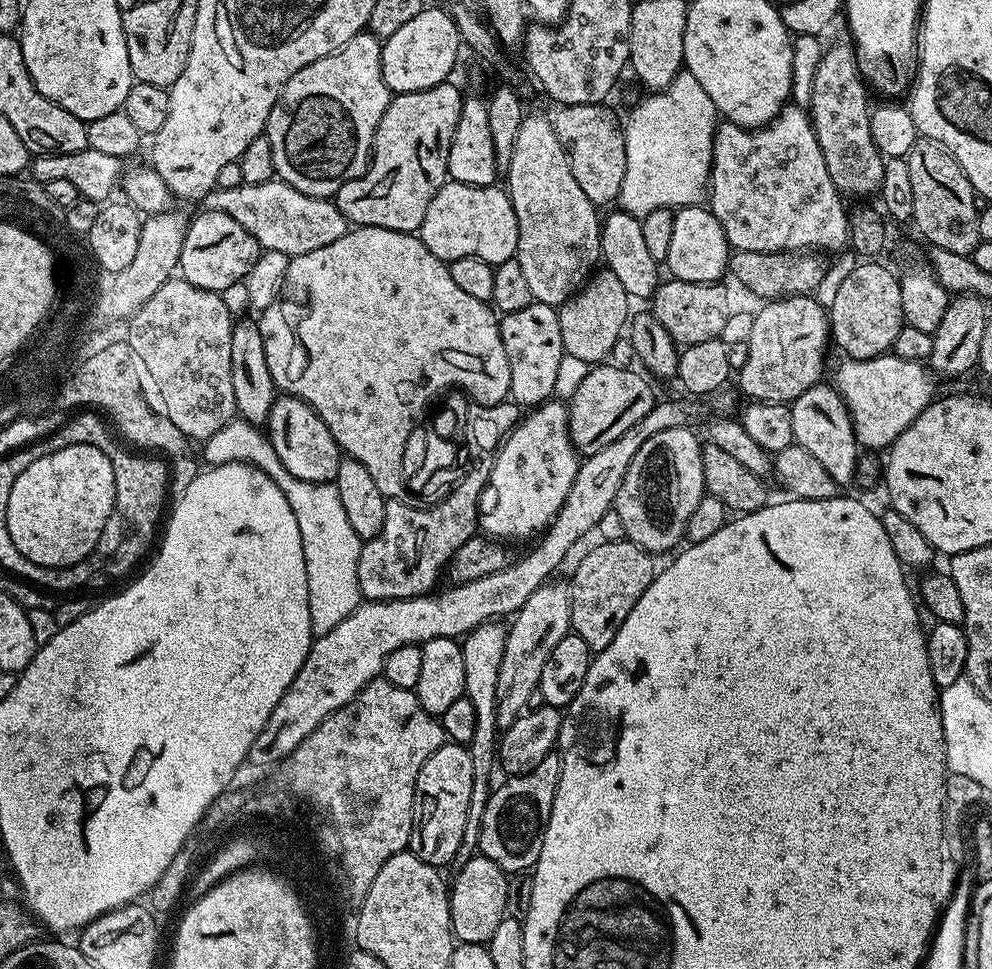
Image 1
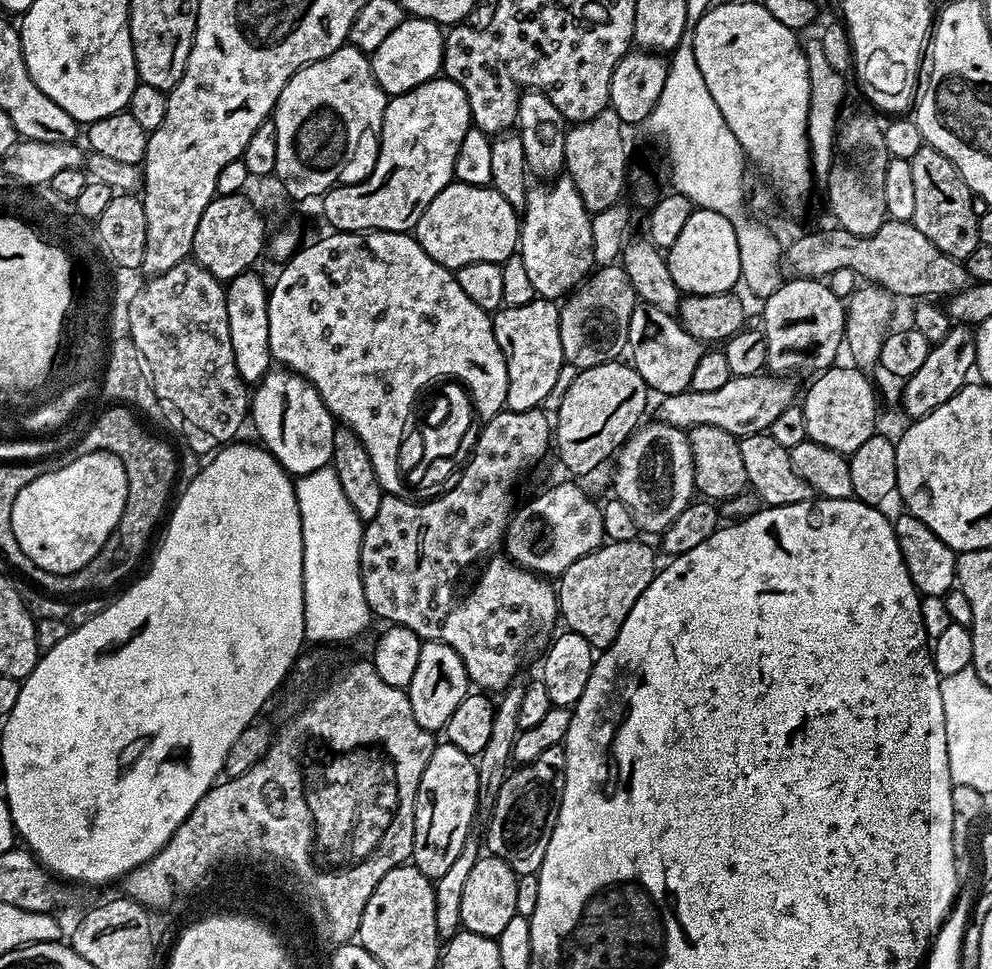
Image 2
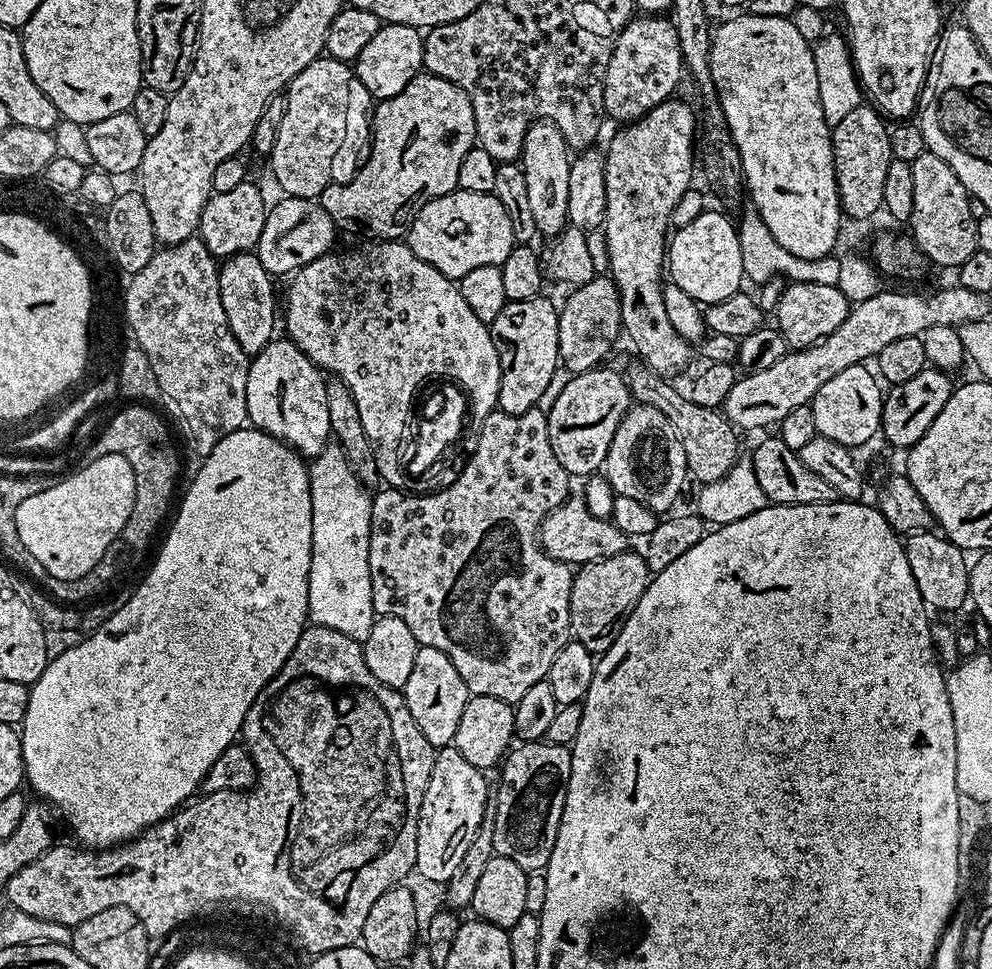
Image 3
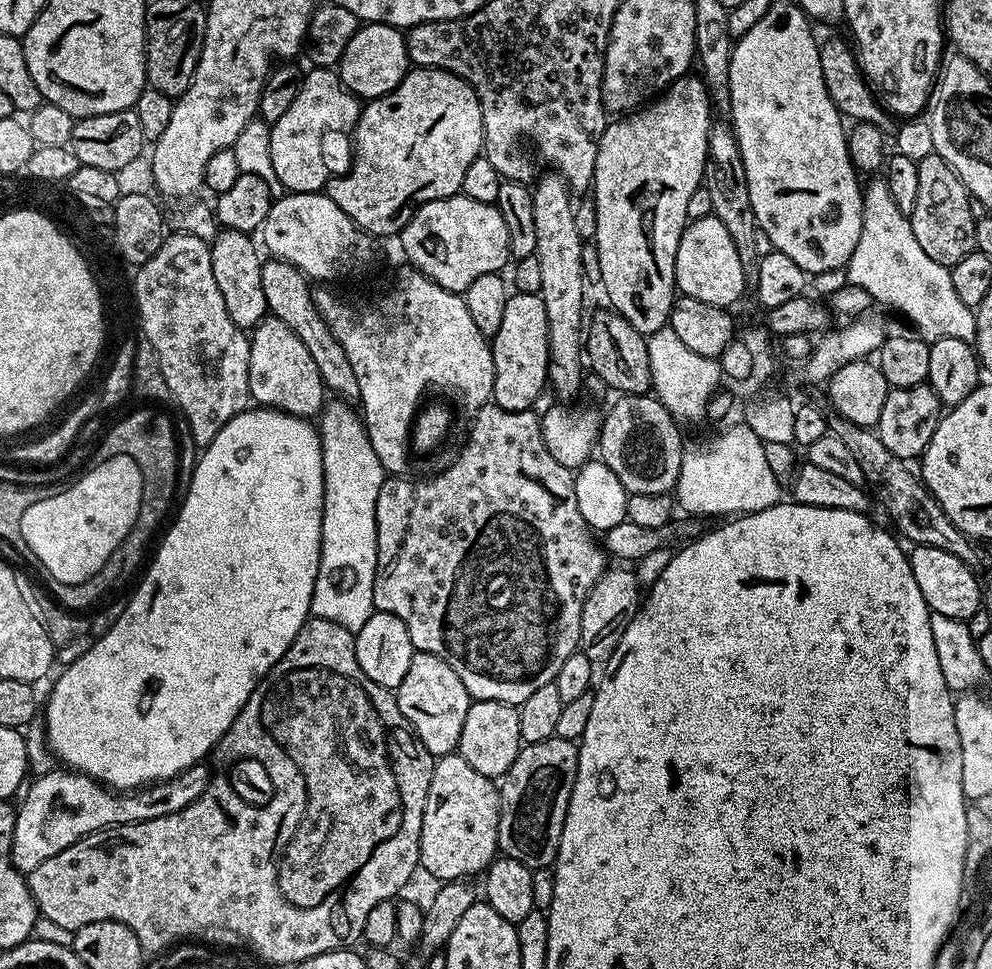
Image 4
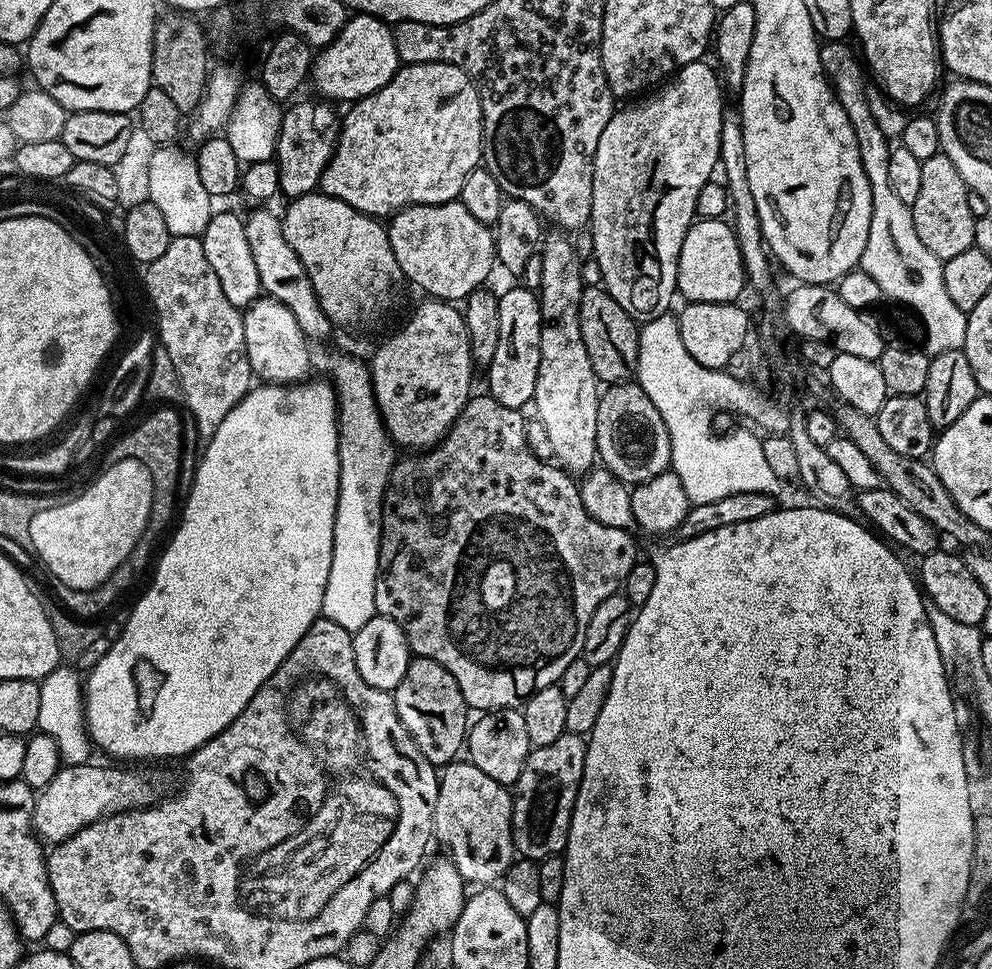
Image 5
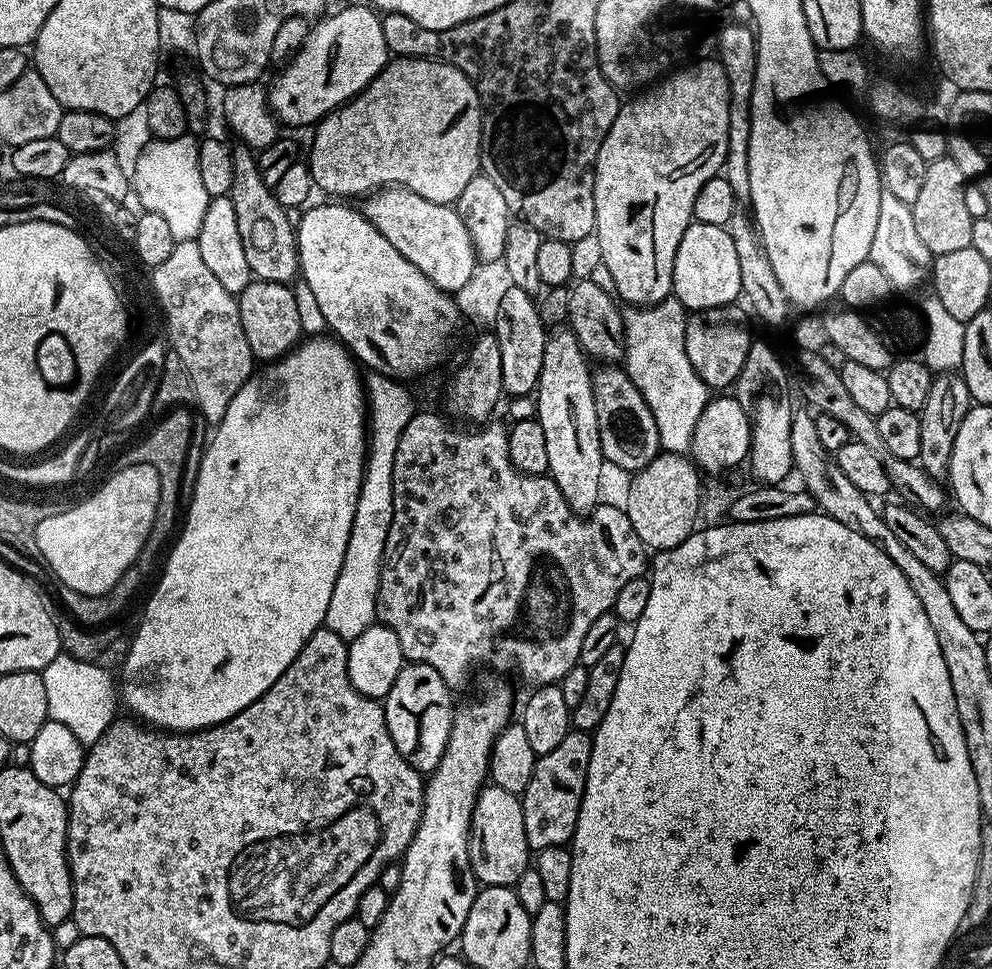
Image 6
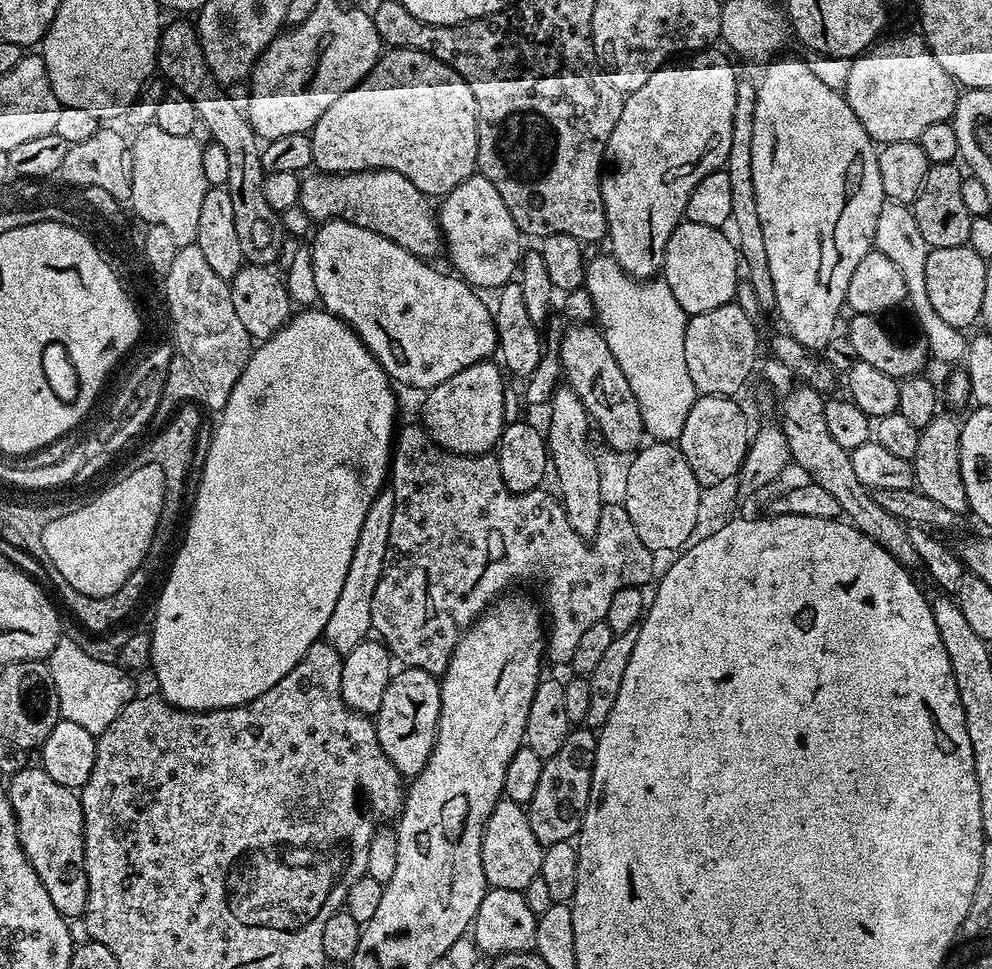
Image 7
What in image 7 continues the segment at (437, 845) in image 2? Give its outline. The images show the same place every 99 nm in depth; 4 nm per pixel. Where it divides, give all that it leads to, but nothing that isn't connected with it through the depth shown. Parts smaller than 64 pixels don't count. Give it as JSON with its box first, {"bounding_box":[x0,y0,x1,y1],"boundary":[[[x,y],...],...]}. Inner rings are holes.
{"bounding_box":[482,798,545,892],"boundary":[[[501,798],[486,822],[482,840],[482,868],[488,879],[488,887],[523,892],[539,876],[544,850],[545,845],[540,844],[538,838],[534,838],[534,830],[530,830],[525,805]]]}

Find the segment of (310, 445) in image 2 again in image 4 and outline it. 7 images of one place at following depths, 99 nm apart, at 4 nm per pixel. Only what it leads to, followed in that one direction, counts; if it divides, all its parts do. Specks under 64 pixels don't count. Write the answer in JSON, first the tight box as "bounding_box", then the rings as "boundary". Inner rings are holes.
{"bounding_box":[250,315,326,418],"boundary":[[[265,315],[264,319],[251,329],[250,339],[250,394],[257,405],[277,408],[291,416],[312,418],[326,403],[326,389],[310,358],[310,350],[302,346],[302,338],[276,316]]]}

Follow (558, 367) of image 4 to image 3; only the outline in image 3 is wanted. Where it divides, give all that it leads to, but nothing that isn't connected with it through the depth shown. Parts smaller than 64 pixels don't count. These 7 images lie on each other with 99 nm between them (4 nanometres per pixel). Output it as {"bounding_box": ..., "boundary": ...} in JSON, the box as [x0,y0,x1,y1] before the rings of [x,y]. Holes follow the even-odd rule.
{"bounding_box":[520,121,572,238],"boundary":[[[536,121],[523,139],[520,165],[526,179],[526,198],[537,233],[551,238],[563,232],[568,224],[568,181],[572,156],[561,131],[548,121]]]}

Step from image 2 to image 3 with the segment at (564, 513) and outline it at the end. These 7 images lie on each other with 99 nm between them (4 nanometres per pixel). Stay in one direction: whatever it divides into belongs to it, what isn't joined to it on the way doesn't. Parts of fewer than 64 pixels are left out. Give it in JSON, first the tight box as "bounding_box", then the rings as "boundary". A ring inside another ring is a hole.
{"bounding_box":[540,496,632,566],"boundary":[[[570,496],[562,506],[556,507],[545,516],[540,525],[540,542],[544,552],[555,560],[561,560],[569,566],[593,564],[602,558],[614,558],[614,554],[629,551],[632,540],[624,531],[617,528],[611,519],[605,519],[590,514],[583,497]]]}

